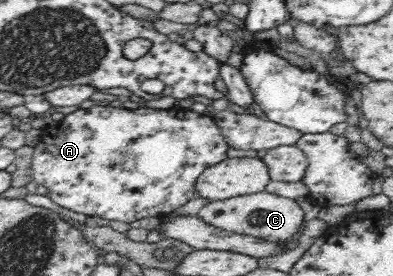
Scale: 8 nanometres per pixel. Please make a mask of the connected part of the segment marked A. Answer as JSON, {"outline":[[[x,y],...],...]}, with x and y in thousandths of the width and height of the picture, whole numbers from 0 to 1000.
{"outline":[[[361,377],[359,388],[326,402],[310,388],[285,388],[275,380],[214,380],[183,409],[163,413],[148,424],[148,446],[137,460],[122,460],[117,482],[107,482],[99,514],[84,533],[81,565],[81,641],[84,652],[115,678],[115,699],[127,721],[173,764],[188,772],[209,772],[219,786],[260,786],[280,801],[316,801],[316,808],[336,808],[351,793],[372,793],[372,786],[407,786],[410,779],[433,775],[448,757],[458,757],[463,743],[473,743],[478,728],[489,728],[499,714],[496,674],[501,641],[532,605],[580,576],[580,540],[575,500],[555,464],[555,453],[539,428],[539,417],[509,417],[499,406],[468,402],[466,395],[443,395],[433,377],[382,384]]]}

